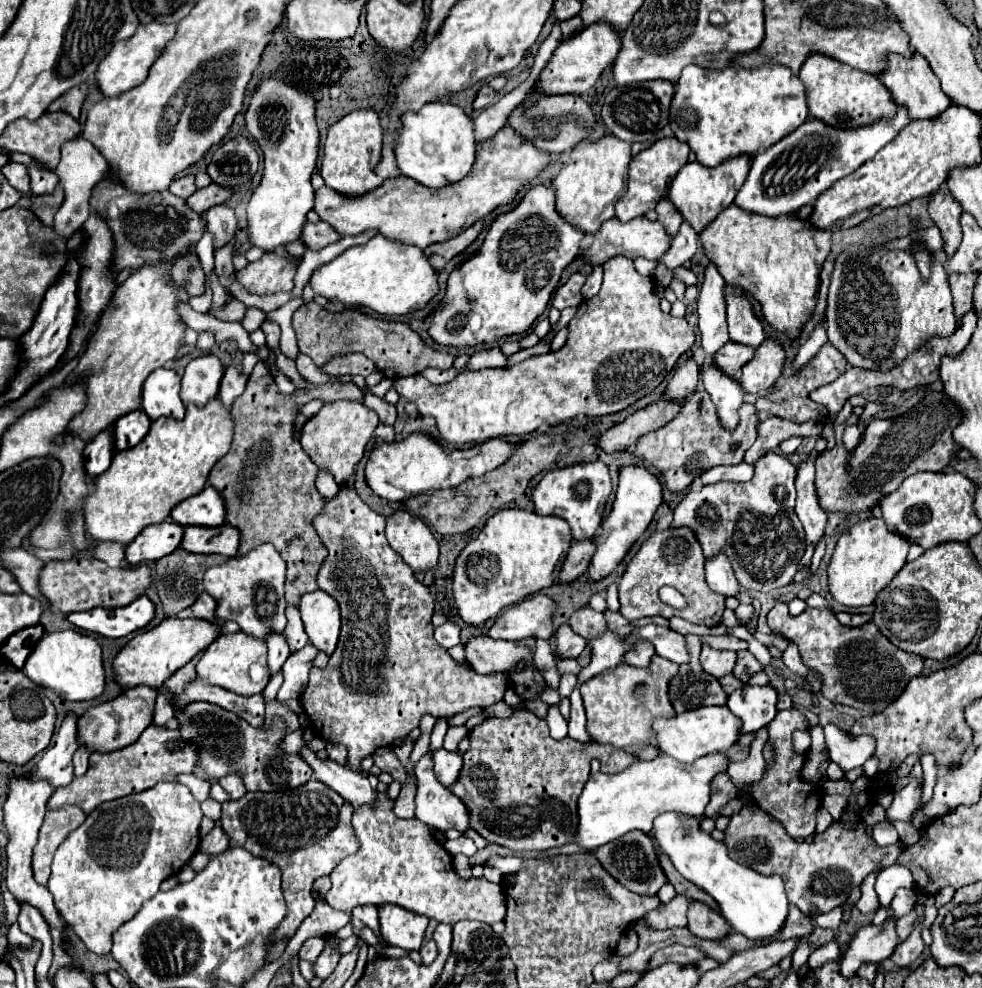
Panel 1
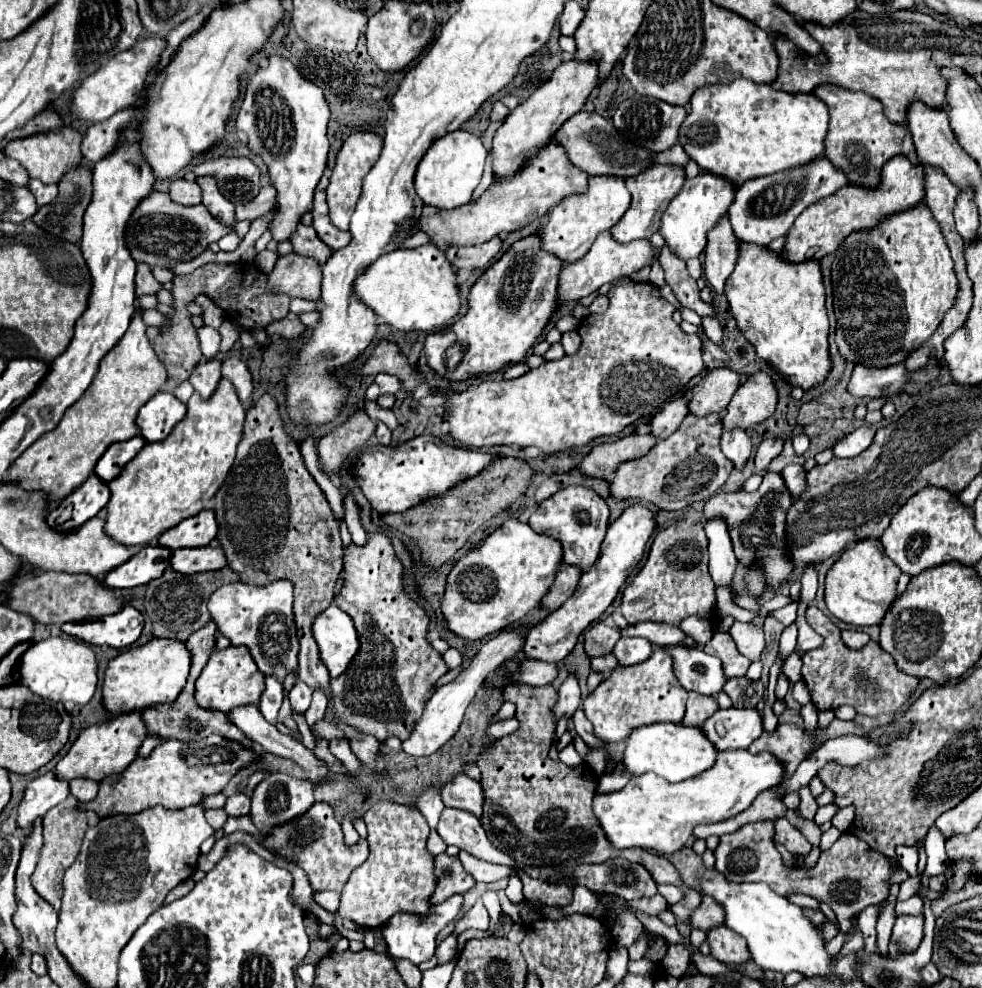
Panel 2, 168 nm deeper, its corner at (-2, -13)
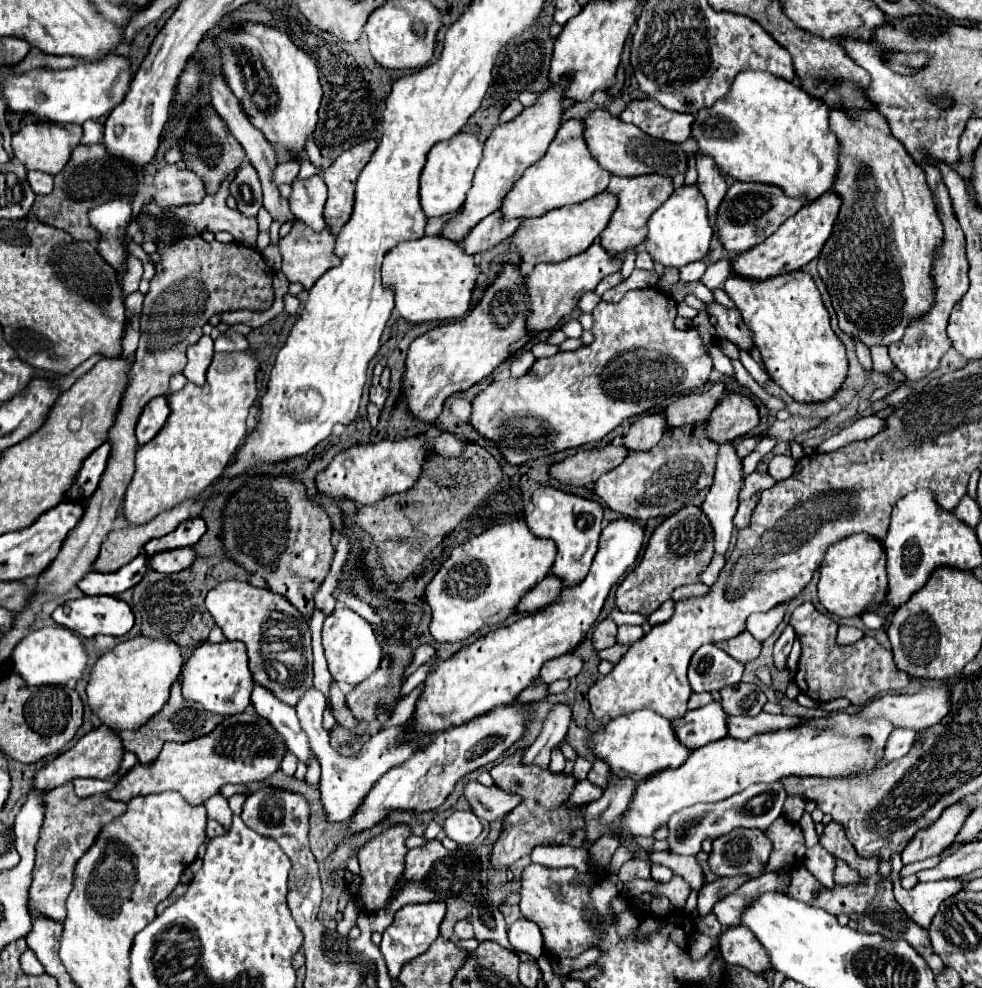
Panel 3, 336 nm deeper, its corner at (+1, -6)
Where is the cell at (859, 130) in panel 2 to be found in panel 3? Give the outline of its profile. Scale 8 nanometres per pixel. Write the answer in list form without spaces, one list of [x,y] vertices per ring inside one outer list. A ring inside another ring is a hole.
[[[831,111],[831,131],[839,135],[839,177],[833,191],[841,197],[841,209],[833,225],[833,233],[819,253],[817,271],[827,285],[841,331],[853,339],[871,345],[891,345],[903,337],[911,319],[927,313],[933,303],[931,263],[933,251],[943,241],[943,227],[935,213],[931,189],[927,187],[923,169],[907,153],[903,143],[891,135],[887,119],[879,111],[863,111],[859,119],[847,117],[845,111]]]

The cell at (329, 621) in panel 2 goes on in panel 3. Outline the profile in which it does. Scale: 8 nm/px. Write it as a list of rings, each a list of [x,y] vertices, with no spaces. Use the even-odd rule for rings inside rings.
[[[335,609],[323,623],[323,647],[333,681],[347,683],[351,687],[367,679],[381,663],[381,645],[371,625],[351,609]]]

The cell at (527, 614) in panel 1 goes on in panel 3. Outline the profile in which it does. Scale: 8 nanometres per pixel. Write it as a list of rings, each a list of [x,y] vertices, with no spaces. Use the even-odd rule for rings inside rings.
[[[309,689],[301,701],[297,703],[297,715],[301,721],[301,727],[307,731],[311,747],[321,763],[321,783],[319,783],[319,793],[321,793],[321,805],[323,805],[323,813],[327,823],[339,823],[339,821],[347,821],[357,805],[363,801],[363,797],[369,793],[369,789],[377,783],[377,779],[387,773],[391,767],[401,765],[405,759],[409,759],[417,749],[425,747],[427,743],[433,741],[433,733],[413,739],[409,741],[405,737],[405,727],[391,727],[391,729],[383,729],[379,733],[375,733],[357,755],[353,757],[345,757],[339,755],[331,745],[329,745],[329,733],[323,729],[323,711],[325,711],[325,697],[321,691],[317,689]]]

